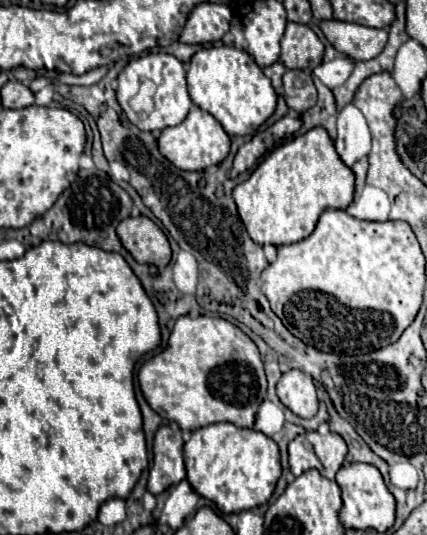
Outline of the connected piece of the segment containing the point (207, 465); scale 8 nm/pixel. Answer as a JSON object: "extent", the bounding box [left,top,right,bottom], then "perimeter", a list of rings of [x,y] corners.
{"extent":[184,422,280,514],"perimeter":[[[218,422],[192,432],[184,444],[186,480],[202,498],[208,498],[224,514],[244,512],[266,504],[280,478],[280,454],[272,438],[250,428]]]}

